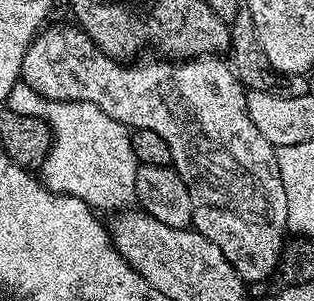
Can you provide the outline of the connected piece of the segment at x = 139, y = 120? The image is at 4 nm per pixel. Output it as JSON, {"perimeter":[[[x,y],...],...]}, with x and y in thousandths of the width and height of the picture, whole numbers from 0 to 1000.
{"perimeter":[[[242,83],[162,90],[134,100],[86,163],[86,176],[73,189],[67,262],[89,276],[99,296],[111,296],[143,319],[146,329],[191,329],[239,342],[303,342],[328,375],[366,389],[366,402],[379,402],[395,422],[494,429],[494,442],[506,442],[506,455],[519,455],[519,468],[532,468],[532,495],[545,495],[545,522],[551,525],[545,551],[554,568],[570,575],[570,588],[583,588],[583,601],[608,641],[611,764],[646,774],[646,787],[659,787],[659,801],[697,814],[697,841],[710,841],[710,854],[723,854],[723,867],[736,867],[748,907],[761,907],[761,920],[777,927],[783,944],[806,947],[806,940],[825,937],[828,927],[850,924],[857,910],[866,917],[882,897],[882,870],[895,864],[895,827],[914,804],[914,757],[920,751],[914,734],[914,641],[901,641],[901,588],[889,588],[882,492],[863,482],[863,468],[850,468],[850,455],[838,455],[838,442],[825,442],[825,429],[812,429],[812,402],[799,402],[799,389],[787,375],[787,336],[780,332],[787,289],[783,279],[768,272],[758,239],[745,236],[720,199],[713,209],[713,193],[685,183],[637,183],[631,196],[592,196],[586,203],[513,203],[525,209],[427,206],[420,216],[389,216],[376,199],[331,183],[271,120],[271,106],[255,90]]]}

